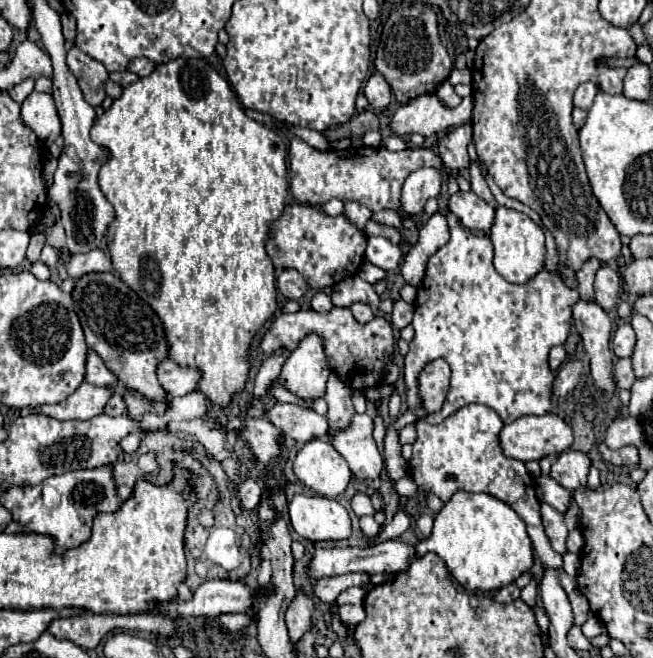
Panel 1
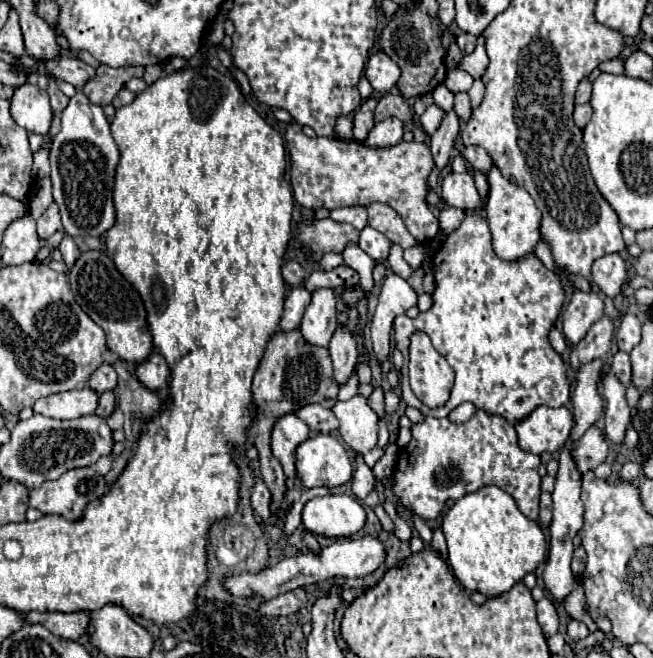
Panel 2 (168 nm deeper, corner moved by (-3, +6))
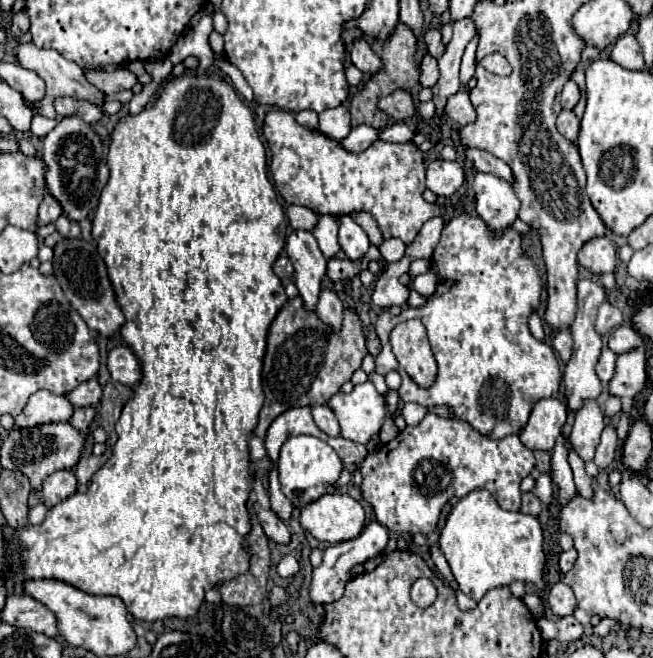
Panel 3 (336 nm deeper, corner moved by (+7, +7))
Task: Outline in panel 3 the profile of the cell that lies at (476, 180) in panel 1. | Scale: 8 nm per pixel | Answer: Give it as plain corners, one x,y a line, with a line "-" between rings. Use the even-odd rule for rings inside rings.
390,238
390,240
384,240
384,244
380,246
380,254
382,254
388,262
398,262
398,260
404,258
406,247
406,244
399,238

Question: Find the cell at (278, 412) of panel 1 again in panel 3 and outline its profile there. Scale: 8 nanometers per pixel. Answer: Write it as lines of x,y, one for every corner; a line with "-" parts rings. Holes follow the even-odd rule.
312,406
312,416
316,426
326,432
328,436
338,436
340,434
340,426
338,420
334,416
334,412
328,406

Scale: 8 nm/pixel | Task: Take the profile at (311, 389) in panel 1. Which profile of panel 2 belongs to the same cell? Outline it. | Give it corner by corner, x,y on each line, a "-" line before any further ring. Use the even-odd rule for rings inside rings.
316,289
312,293
312,303
308,305
300,331
304,333
306,341
312,341
312,345
328,347
328,341
338,325
336,319
336,295
334,289

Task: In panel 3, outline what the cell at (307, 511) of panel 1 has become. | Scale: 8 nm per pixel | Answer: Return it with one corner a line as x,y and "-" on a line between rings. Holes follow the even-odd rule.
324,494
300,512
300,526
316,540
338,544
356,538
364,528
364,510
348,494

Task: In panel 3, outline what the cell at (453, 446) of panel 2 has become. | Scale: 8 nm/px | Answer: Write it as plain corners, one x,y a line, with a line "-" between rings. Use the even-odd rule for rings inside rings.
426,414
418,426
406,426
392,442
368,454
362,462
362,496
374,508
380,524
394,532
432,534
444,504
474,488
486,488
504,510
520,510
520,482
534,468
534,452
518,436
494,440
476,432
464,420
444,420

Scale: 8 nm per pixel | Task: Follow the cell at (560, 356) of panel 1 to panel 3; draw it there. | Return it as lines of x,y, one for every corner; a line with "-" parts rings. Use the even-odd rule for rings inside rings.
536,312
530,314
530,332
532,332
534,338
538,338
538,340
544,342
544,326
542,326
542,318
540,318

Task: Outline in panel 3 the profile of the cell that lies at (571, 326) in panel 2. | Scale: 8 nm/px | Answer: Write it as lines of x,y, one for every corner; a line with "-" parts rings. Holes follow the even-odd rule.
562,328
562,332
550,332
550,336
552,336
552,348
564,362
568,362
572,352
572,330

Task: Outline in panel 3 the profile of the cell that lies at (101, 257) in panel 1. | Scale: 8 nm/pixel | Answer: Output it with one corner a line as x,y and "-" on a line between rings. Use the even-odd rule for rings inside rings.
64,214
54,224
56,224
56,230
62,234
62,238
80,238
80,224
70,222

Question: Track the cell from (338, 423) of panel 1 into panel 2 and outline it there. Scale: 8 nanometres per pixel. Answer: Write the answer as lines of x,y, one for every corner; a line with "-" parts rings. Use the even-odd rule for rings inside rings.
336,325
336,331
330,339
330,357
334,363
334,373
336,381
342,385
350,379
356,359
358,359
358,349
356,349
356,339
352,335
352,329
346,325

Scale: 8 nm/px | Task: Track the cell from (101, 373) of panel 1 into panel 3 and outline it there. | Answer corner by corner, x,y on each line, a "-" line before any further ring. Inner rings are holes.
90,378
86,382
82,382
78,388
74,388
70,394
68,394
68,400
72,402
74,408
80,408
80,406
96,406
102,398
102,386
98,382
98,378

